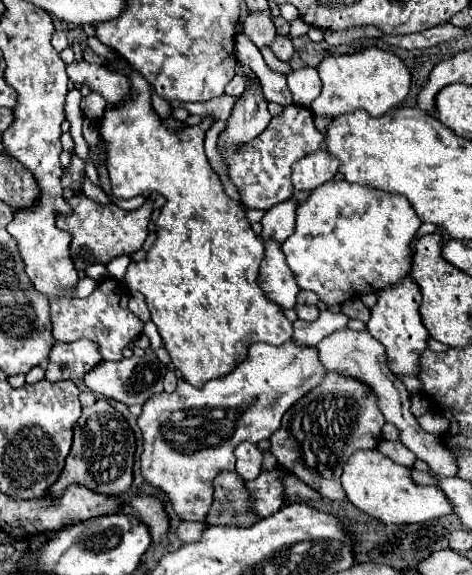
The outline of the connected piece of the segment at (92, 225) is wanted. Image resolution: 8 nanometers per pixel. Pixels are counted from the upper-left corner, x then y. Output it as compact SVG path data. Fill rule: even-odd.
M73 195L69 199L69 205L73 207L73 215L57 217L57 227L65 229L73 235L71 259L75 263L75 269L79 269L79 271L83 271L95 263L107 265L111 259L115 259L119 255L131 257L133 253L137 253L147 239L149 221L151 221L151 213L155 207L153 199L147 199L143 203L143 207L139 207L135 211L125 211L125 209L119 209L117 205L99 205L85 195Z

